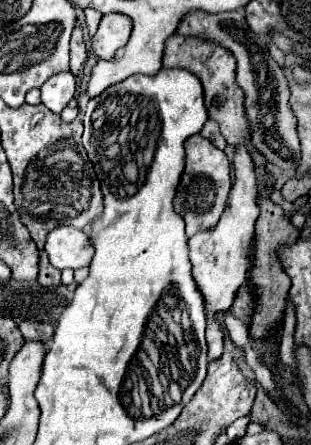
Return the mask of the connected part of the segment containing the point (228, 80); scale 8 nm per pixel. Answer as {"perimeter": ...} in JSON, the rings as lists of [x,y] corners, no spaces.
{"perimeter":[[[172,35],[166,43],[164,51],[164,69],[186,69],[194,73],[204,87],[204,99],[206,99],[206,109],[208,115],[220,125],[220,133],[230,145],[236,143],[248,143],[248,119],[244,115],[244,95],[240,95],[240,89],[236,87],[234,81],[234,71],[236,71],[236,61],[228,51],[222,47],[212,47],[212,43],[204,43],[200,39],[192,37],[182,37],[182,35]]]}

